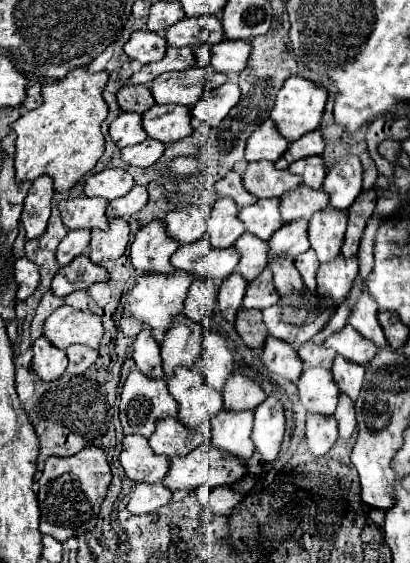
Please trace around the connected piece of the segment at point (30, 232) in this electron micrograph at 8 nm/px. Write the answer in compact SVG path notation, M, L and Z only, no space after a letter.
M38 177L32 181L28 197L24 201L22 211L22 225L26 229L26 239L38 239L46 233L46 223L50 217L50 203L54 195L54 185L50 177Z

